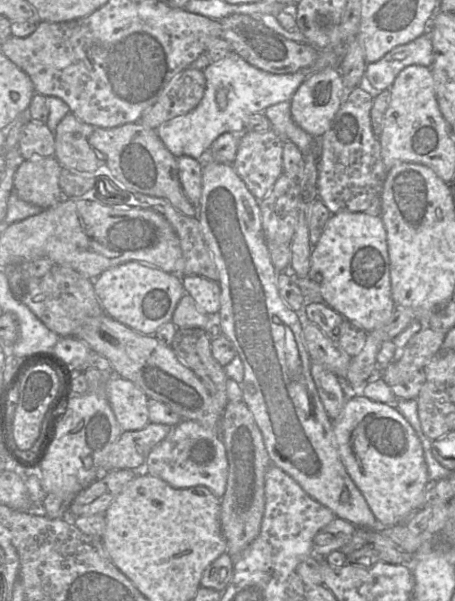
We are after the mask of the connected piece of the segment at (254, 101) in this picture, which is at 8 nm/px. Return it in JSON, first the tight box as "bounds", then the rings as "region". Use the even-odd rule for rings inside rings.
{"bounds":[156,42,345,160],"region":[[[340,42],[334,47],[320,49],[316,61],[295,73],[289,74],[273,74],[260,70],[249,63],[236,53],[231,53],[218,62],[211,63],[205,53],[201,54],[190,67],[203,70],[206,78],[206,89],[204,96],[198,106],[184,116],[176,117],[168,122],[160,125],[156,132],[162,140],[166,148],[175,156],[189,156],[197,160],[204,160],[212,143],[224,133],[242,134],[246,131],[246,122],[248,118],[255,113],[264,113],[264,111],[275,104],[291,100],[298,87],[312,74],[321,71],[326,67],[333,67],[339,71],[339,67],[345,57],[345,44]],[[220,87],[225,87],[228,90],[228,104],[224,110],[220,110],[216,102],[216,92]]]}

